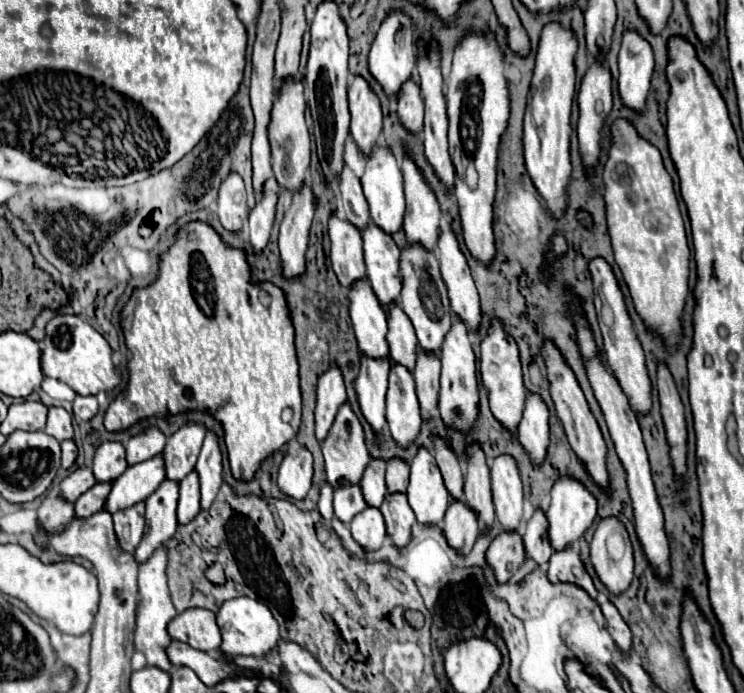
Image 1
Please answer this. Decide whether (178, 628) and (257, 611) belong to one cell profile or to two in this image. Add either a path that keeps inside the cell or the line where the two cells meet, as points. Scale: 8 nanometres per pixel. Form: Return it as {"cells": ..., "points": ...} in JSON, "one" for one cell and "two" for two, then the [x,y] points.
{"cells":"two","points":[[217,613],[217,623],[220,627],[220,632],[222,635],[222,645],[220,646],[219,651]]}

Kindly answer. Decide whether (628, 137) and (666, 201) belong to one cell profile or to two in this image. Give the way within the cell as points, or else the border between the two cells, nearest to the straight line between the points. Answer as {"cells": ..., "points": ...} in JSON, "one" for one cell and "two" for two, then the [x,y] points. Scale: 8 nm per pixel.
{"cells":"one","points":[[647,169]]}

